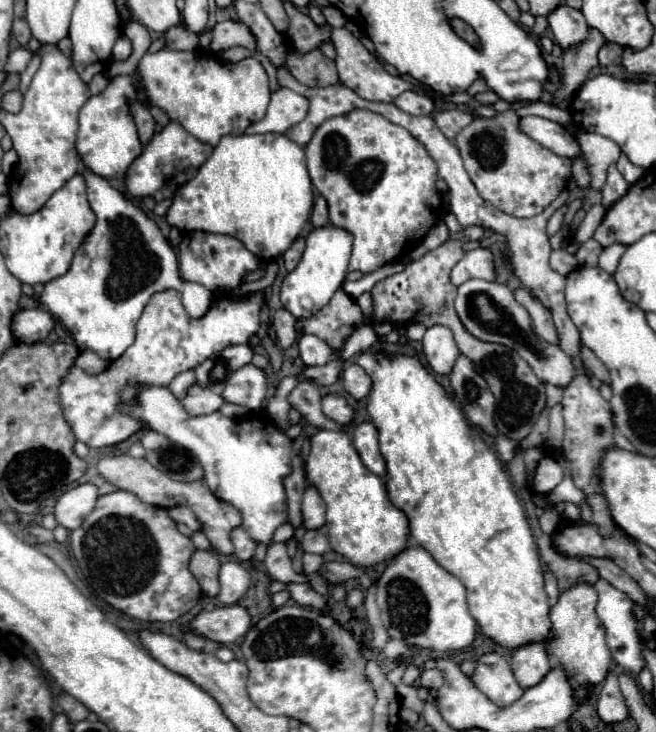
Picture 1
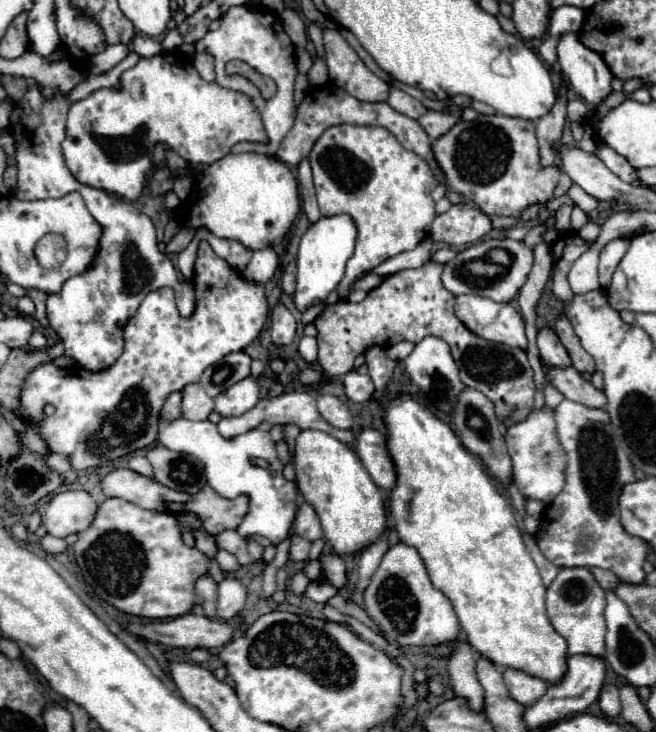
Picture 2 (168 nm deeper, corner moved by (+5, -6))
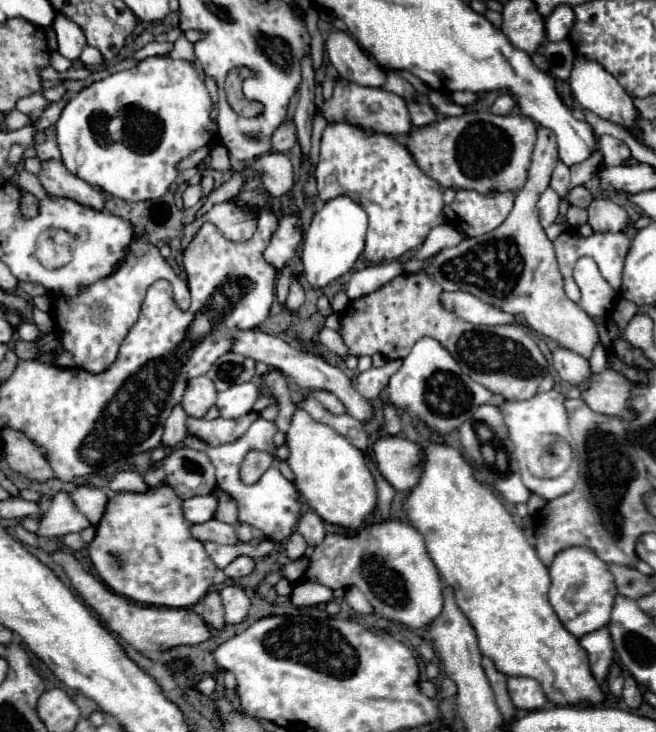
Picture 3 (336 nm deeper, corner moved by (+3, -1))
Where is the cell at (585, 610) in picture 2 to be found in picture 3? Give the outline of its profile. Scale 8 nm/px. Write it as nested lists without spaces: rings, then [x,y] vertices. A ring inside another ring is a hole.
[[[570,546],[560,550],[550,566],[550,578],[552,578],[552,586],[548,592],[550,604],[558,614],[558,618],[562,620],[562,624],[566,626],[566,630],[572,632],[576,638],[600,630],[610,622],[616,584],[614,576],[608,570],[608,564],[602,562],[594,554],[594,550],[584,546]]]

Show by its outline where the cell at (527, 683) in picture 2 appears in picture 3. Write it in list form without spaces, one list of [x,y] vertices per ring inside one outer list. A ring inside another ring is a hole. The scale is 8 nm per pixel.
[[[508,678],[508,692],[518,710],[538,710],[548,702],[540,684],[532,678]]]

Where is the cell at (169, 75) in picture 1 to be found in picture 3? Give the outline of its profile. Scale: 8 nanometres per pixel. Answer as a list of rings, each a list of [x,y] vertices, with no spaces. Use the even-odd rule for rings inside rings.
[[[152,56],[136,68],[110,74],[74,94],[56,122],[56,140],[64,166],[84,182],[122,200],[154,200],[166,194],[178,176],[178,162],[212,142],[218,126],[210,120],[212,100],[194,66],[186,60]]]

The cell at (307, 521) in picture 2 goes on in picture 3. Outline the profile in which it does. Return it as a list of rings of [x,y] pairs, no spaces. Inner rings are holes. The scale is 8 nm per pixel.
[[[308,510],[298,522],[298,532],[304,536],[308,546],[318,546],[326,536],[326,526],[324,526],[324,520],[316,512]]]

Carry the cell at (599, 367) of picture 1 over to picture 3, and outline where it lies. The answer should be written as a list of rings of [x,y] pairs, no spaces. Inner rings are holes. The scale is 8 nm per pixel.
[[[540,126],[532,154],[532,164],[528,168],[528,180],[524,188],[516,192],[516,202],[506,222],[490,234],[464,238],[464,242],[460,242],[458,246],[440,250],[428,262],[424,274],[438,282],[442,290],[470,292],[482,302],[516,316],[530,330],[548,336],[562,348],[590,358],[598,342],[596,324],[576,302],[572,302],[564,294],[564,280],[558,270],[552,242],[548,240],[544,228],[538,222],[536,202],[550,184],[556,160],[558,146],[554,142],[554,134]]]

